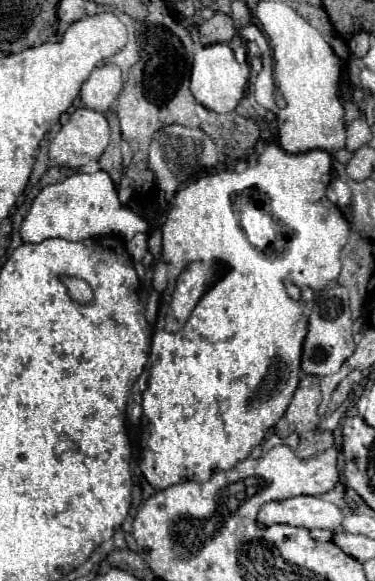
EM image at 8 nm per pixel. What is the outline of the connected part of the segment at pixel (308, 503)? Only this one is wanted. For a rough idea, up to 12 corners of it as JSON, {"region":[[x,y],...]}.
{"region":[[322,497],[260,507],[258,523],[340,531],[342,511]]}

